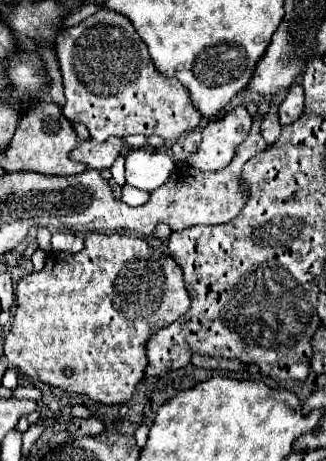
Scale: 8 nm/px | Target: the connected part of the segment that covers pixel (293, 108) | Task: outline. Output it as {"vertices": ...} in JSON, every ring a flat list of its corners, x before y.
{"vertices":[[293,84,291,92,287,92,287,98,279,106,279,122,281,126,287,126,295,122,303,112,303,86]]}

